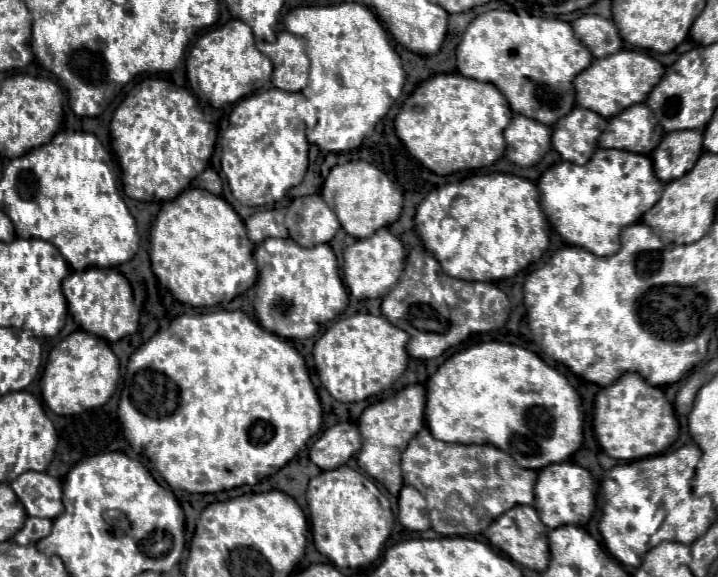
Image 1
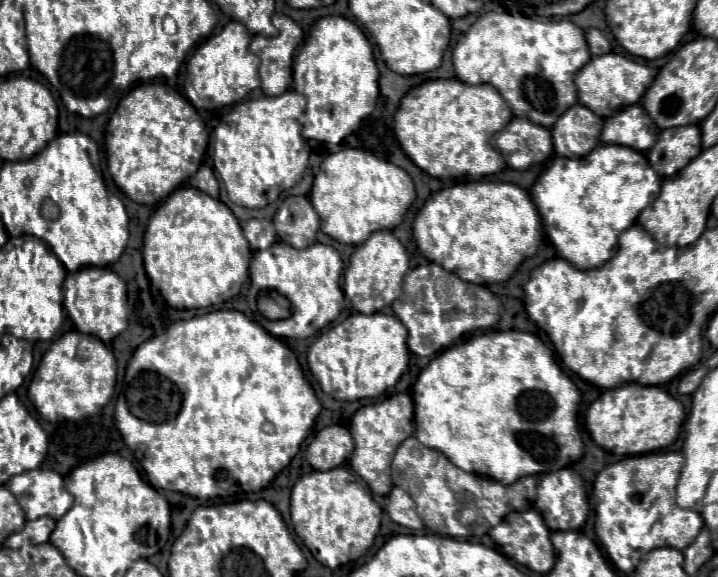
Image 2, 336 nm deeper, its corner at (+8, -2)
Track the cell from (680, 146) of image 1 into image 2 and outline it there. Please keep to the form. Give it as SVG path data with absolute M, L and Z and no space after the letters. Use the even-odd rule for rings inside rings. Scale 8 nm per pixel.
M686 125L660 131L658 141L646 153L646 157L660 177L672 177L684 169L686 163L690 163L700 151L700 127Z

